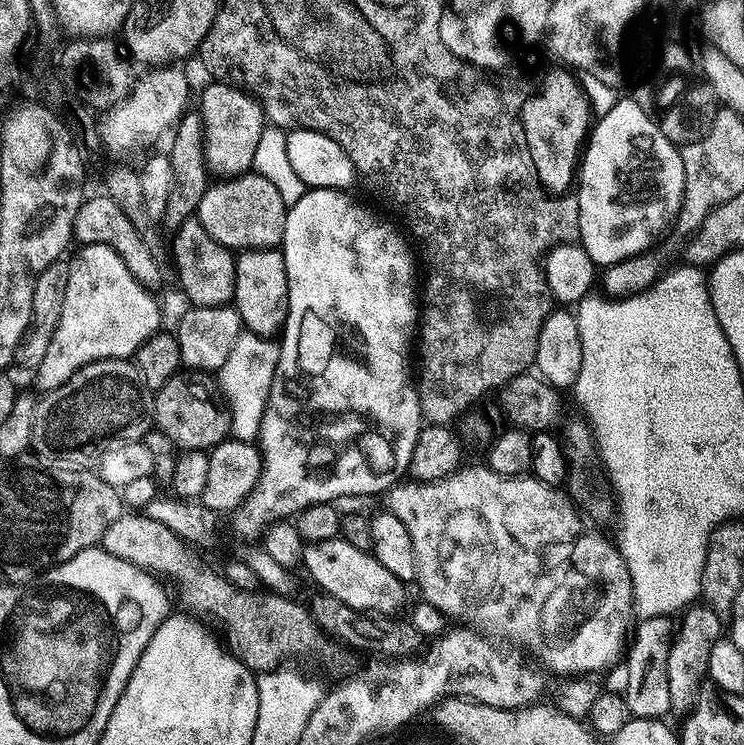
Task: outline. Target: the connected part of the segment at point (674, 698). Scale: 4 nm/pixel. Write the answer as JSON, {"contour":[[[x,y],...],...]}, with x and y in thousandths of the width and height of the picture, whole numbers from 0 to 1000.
{"contour":[[[935,808],[918,817],[914,830],[914,838],[911,832],[911,842],[903,856],[901,883],[895,883],[895,910],[901,915],[902,954],[923,958],[935,946],[935,937],[949,917],[954,872],[960,862],[970,856],[970,848],[968,848],[970,828],[960,824],[960,819],[954,819],[950,811]]]}

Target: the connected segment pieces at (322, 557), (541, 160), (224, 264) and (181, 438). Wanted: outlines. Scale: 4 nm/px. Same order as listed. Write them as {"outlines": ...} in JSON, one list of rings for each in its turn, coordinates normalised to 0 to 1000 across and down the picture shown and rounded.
{"outlines":[[[[460,722],[426,730],[410,729],[406,762],[419,772],[431,796],[441,796],[483,821],[532,824],[543,811],[544,780],[524,770],[524,765],[519,765],[499,740],[481,738],[481,733],[470,733],[470,728]]],[[[746,89],[737,98],[730,98],[724,109],[724,118],[716,123],[699,148],[702,174],[707,180],[707,196],[712,201],[712,212],[718,212],[718,228],[723,234],[726,247],[735,258],[758,260],[770,251],[772,232],[777,226],[777,216],[782,209],[782,200],[788,193],[788,184],[793,177],[793,146],[789,128],[776,103],[762,90]]],[[[259,293],[245,298],[242,306],[235,307],[237,317],[237,365],[242,369],[242,381],[247,385],[250,396],[258,401],[262,412],[305,409],[317,396],[317,344],[304,330],[298,330],[269,301],[269,297]]],[[[280,502],[231,505],[228,513],[208,522],[204,557],[208,573],[242,604],[284,604],[308,589],[312,577],[306,544],[298,528],[288,525],[286,506]]]]}

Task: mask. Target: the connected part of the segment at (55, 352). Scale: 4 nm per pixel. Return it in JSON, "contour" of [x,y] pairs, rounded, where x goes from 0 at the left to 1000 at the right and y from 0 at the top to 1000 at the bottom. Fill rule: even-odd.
{"contour":[[[114,328],[106,336],[109,338],[98,346],[97,356],[91,360],[91,377],[87,381],[85,377],[83,381],[86,404],[81,412],[81,431],[73,443],[73,454],[67,454],[67,466],[46,497],[47,525],[54,529],[73,523],[82,510],[91,510],[105,497],[110,497],[110,491],[128,483],[169,483],[181,479],[191,459],[196,459],[196,454],[218,440],[215,408],[204,399],[208,396],[192,387],[180,373],[180,368],[175,368],[175,362],[169,362],[169,352],[159,346],[159,341],[147,328]]]}

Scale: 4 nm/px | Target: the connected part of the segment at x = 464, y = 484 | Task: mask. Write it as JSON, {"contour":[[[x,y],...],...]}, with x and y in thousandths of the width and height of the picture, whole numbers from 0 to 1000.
{"contour":[[[620,626],[593,644],[534,648],[520,662],[519,668],[522,668],[520,686],[528,687],[543,702],[551,717],[551,728],[556,733],[558,788],[565,788],[565,795],[570,799],[566,800],[569,809],[589,813],[589,819],[594,819],[597,828],[614,827],[618,831],[614,834],[620,839],[633,840],[663,855],[673,854],[677,859],[690,859],[691,863],[711,870],[739,901],[758,902],[753,905],[801,905],[796,902],[806,902],[810,897],[820,895],[832,881],[835,885],[840,879],[841,860],[852,838],[847,765],[827,729],[819,721],[816,725],[806,714],[796,714],[797,705],[786,697],[781,683],[776,682],[751,654],[722,644],[714,636],[671,639],[655,626],[645,626],[645,628]]]}

